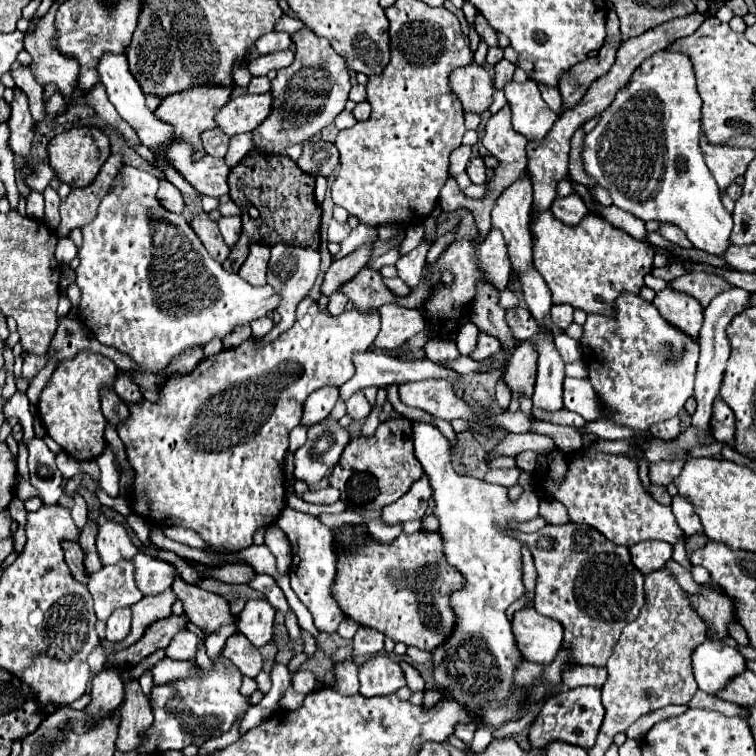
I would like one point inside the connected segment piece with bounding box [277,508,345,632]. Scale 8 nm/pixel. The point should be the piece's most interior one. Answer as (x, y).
(314, 569)

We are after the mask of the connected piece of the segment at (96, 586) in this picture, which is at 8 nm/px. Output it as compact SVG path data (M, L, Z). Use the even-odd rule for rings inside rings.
M121 560L113 566L103 566L89 576L89 592L95 600L95 614L99 620L107 620L115 608L131 606L143 598L135 586L135 568L129 560Z

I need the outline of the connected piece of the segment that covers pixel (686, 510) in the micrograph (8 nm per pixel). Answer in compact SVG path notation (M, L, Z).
M679 494L673 496L671 510L673 510L675 518L677 518L679 528L685 532L687 538L693 536L693 534L697 534L697 532L703 532L703 526L701 526L701 522L699 522L699 518L695 516L693 506L691 506L687 500L683 500L683 496L679 496Z

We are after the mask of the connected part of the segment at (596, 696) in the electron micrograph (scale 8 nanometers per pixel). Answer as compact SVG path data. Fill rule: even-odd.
M581 686L581 688L567 690L563 692L563 696L555 696L555 700L547 700L547 704L543 704L537 720L533 722L529 730L531 746L541 748L551 740L563 740L571 744L581 744L581 748L589 750L595 744L595 738L603 724L603 716L605 716L605 708L601 704L601 690L593 686ZM543 714L557 714L557 724L551 732L543 732Z

